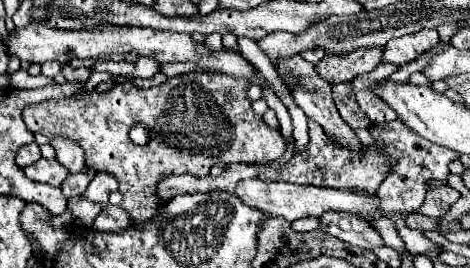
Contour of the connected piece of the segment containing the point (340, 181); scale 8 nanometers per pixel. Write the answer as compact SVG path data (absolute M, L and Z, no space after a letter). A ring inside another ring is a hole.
M309 120L309 144L305 146L305 150L279 168L259 164L257 180L311 184L311 186L325 186L325 188L355 188L355 190L365 190L369 194L375 194L379 184L385 180L389 172L391 172L389 162L373 146L365 146L363 156L359 156L349 148L339 148L333 144L331 138L325 136L323 128L317 122Z

